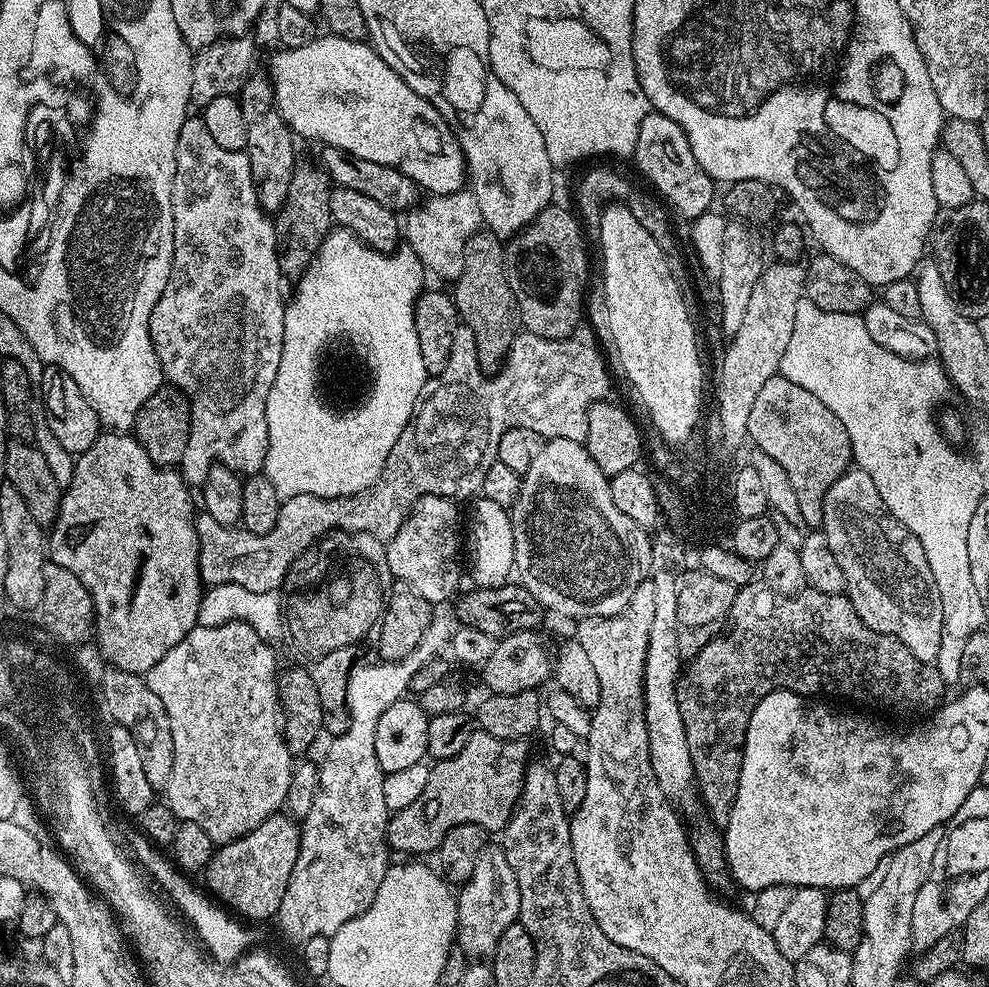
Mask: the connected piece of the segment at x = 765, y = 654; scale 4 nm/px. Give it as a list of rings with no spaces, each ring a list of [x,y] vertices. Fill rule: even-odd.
[[[763,582],[743,585],[736,593],[734,606],[730,606],[728,622],[724,625],[724,631],[710,642],[706,642],[706,646],[702,646],[702,650],[698,650],[698,654],[687,661],[680,677],[680,687],[676,689],[676,697],[680,703],[680,713],[682,714],[682,726],[686,730],[686,742],[690,746],[690,758],[696,775],[698,796],[702,801],[702,808],[704,804],[705,810],[708,811],[707,819],[717,826],[727,825],[730,810],[734,806],[734,798],[738,794],[738,778],[740,777],[742,758],[744,757],[744,731],[748,729],[750,714],[754,710],[754,706],[758,706],[762,697],[770,694],[775,688],[785,688],[791,692],[799,692],[805,698],[819,697],[816,696],[819,692],[824,695],[821,696],[824,698],[845,696],[848,700],[857,700],[860,704],[869,704],[870,707],[881,708],[884,712],[897,712],[900,716],[916,716],[912,718],[924,718],[935,712],[945,699],[944,691],[946,691],[942,674],[938,674],[935,664],[927,664],[918,658],[914,658],[914,654],[910,654],[910,650],[906,650],[906,646],[902,646],[902,642],[898,642],[898,638],[887,636],[878,630],[870,630],[870,626],[866,626],[866,622],[862,622],[862,618],[858,618],[858,614],[854,610],[854,606],[848,601],[847,595],[801,590],[795,596],[784,596],[782,593],[774,591],[769,584]]]

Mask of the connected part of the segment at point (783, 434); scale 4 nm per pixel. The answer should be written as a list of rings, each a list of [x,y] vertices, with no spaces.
[[[777,374],[756,395],[754,407],[750,409],[747,439],[753,440],[759,451],[770,454],[770,458],[786,470],[786,478],[790,478],[790,486],[794,486],[794,494],[798,494],[802,518],[806,518],[809,529],[819,529],[824,523],[822,506],[826,490],[830,490],[853,463],[850,438],[838,414],[818,402],[810,390]]]

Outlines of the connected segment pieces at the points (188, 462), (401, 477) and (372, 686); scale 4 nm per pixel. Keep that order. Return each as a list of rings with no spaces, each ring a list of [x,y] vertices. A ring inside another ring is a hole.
[[[200,118],[185,119],[184,124],[176,133],[176,173],[174,182],[170,185],[170,207],[174,214],[174,258],[170,265],[166,286],[161,288],[158,302],[152,306],[148,333],[152,339],[152,350],[158,354],[163,379],[171,387],[183,392],[192,406],[192,425],[188,431],[186,454],[182,454],[178,471],[184,477],[185,484],[189,486],[203,485],[208,471],[215,463],[222,464],[232,472],[243,474],[245,477],[255,476],[263,473],[266,462],[268,449],[266,398],[270,394],[270,386],[274,386],[274,374],[278,374],[278,362],[282,362],[282,346],[284,345],[286,296],[280,293],[282,273],[276,253],[276,226],[273,217],[265,212],[258,202],[254,178],[250,174],[250,158],[247,151],[235,152],[218,146]]]
[[[519,331],[501,367],[499,384],[497,377],[482,372],[478,358],[472,360],[472,348],[468,348],[468,340],[464,340],[464,332],[460,332],[460,336],[454,336],[454,350],[450,350],[446,370],[442,370],[440,376],[429,378],[422,386],[422,394],[418,394],[418,402],[406,430],[402,430],[398,442],[394,442],[394,450],[390,450],[382,474],[369,488],[353,496],[325,500],[314,494],[287,497],[278,510],[278,522],[274,522],[274,530],[261,536],[249,532],[243,526],[217,522],[206,511],[197,511],[201,581],[208,586],[237,584],[255,592],[276,592],[283,589],[284,580],[297,561],[313,545],[335,531],[349,534],[365,532],[381,542],[392,540],[421,496],[447,496],[457,502],[463,502],[467,496],[475,497],[480,492],[482,478],[486,478],[486,470],[497,463],[498,445],[507,430],[534,430],[544,440],[562,437],[585,443],[589,432],[588,412],[592,405],[609,397],[610,378],[601,354],[592,345],[576,339],[546,339],[533,332]]]
[[[440,614],[433,615],[430,626],[426,626],[426,634],[422,634],[422,642],[418,642],[418,646],[414,646],[414,650],[410,650],[406,658],[375,662],[376,664],[357,662],[352,665],[346,686],[346,702],[352,721],[346,726],[343,734],[331,741],[332,745],[324,756],[324,762],[319,765],[320,785],[314,794],[310,812],[300,824],[298,862],[294,862],[294,874],[290,874],[290,886],[286,886],[286,895],[282,897],[282,906],[278,913],[280,928],[290,939],[303,942],[315,936],[331,938],[342,925],[361,916],[374,902],[374,894],[378,894],[378,886],[382,886],[382,878],[390,867],[390,813],[386,806],[386,798],[382,794],[382,782],[386,774],[382,766],[378,766],[378,754],[374,751],[378,718],[382,718],[382,714],[386,714],[386,709],[394,706],[394,702],[405,699],[414,674],[451,645],[453,631],[454,624],[446,617]]]

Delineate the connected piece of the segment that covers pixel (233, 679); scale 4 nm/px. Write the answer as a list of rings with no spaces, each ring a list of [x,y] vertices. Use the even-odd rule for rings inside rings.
[[[235,620],[222,626],[195,627],[174,646],[174,650],[166,650],[166,658],[158,662],[146,674],[146,679],[150,690],[162,698],[162,706],[166,706],[168,715],[168,725],[174,738],[174,770],[170,774],[170,782],[166,789],[166,803],[170,810],[174,810],[177,820],[181,822],[194,822],[194,826],[202,826],[206,834],[214,842],[229,844],[231,840],[242,838],[254,830],[266,818],[277,815],[285,807],[287,790],[290,788],[290,780],[294,767],[294,754],[286,746],[284,741],[284,710],[280,706],[280,685],[278,683],[278,667],[276,668],[276,652],[271,643],[263,640],[253,628],[248,624],[243,624],[241,620]]]

